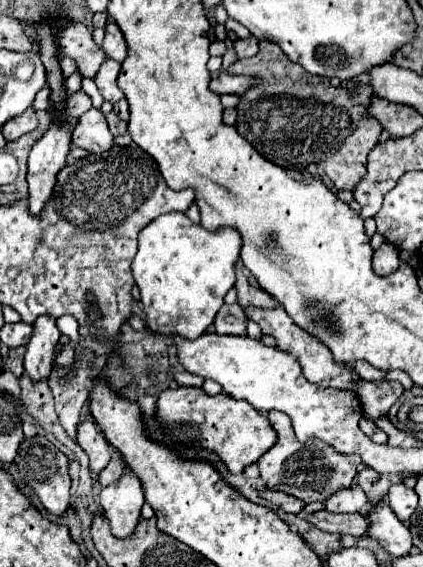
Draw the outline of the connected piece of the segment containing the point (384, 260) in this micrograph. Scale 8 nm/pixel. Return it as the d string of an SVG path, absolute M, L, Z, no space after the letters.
M385 241L373 255L373 271L383 277L395 273L397 267L399 267L399 251Z

